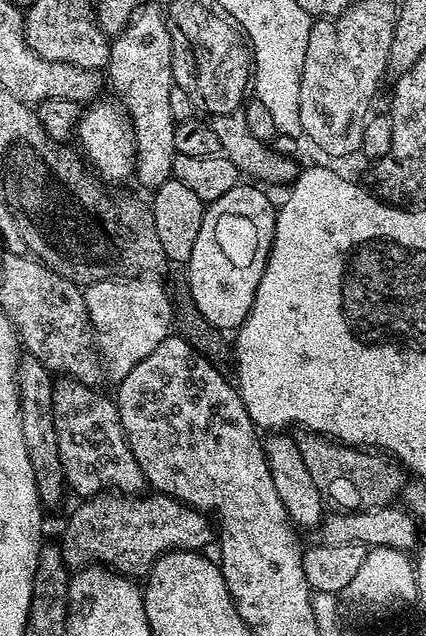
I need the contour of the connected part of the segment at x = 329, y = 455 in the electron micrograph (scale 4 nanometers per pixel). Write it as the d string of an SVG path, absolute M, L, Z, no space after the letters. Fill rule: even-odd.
M303 430L297 436L300 454L316 483L323 500L335 503L342 511L370 511L373 507L391 506L401 496L408 475L401 463L393 457L370 449L348 447L344 443Z

